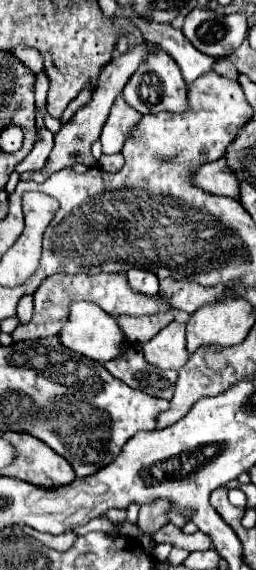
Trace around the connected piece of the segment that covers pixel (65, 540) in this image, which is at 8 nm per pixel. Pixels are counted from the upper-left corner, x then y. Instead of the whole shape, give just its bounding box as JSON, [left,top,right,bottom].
[23,527,77,551]

